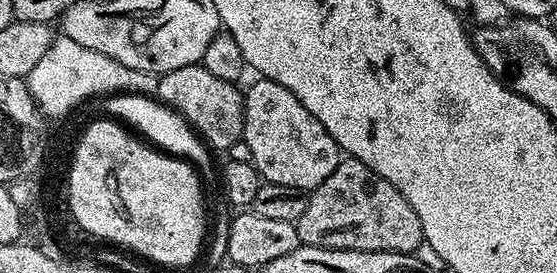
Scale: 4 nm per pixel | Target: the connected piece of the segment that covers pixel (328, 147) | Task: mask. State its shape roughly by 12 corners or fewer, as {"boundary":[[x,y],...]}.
{"boundary":[[272,79],[243,96],[259,178],[312,192],[341,152]]}

